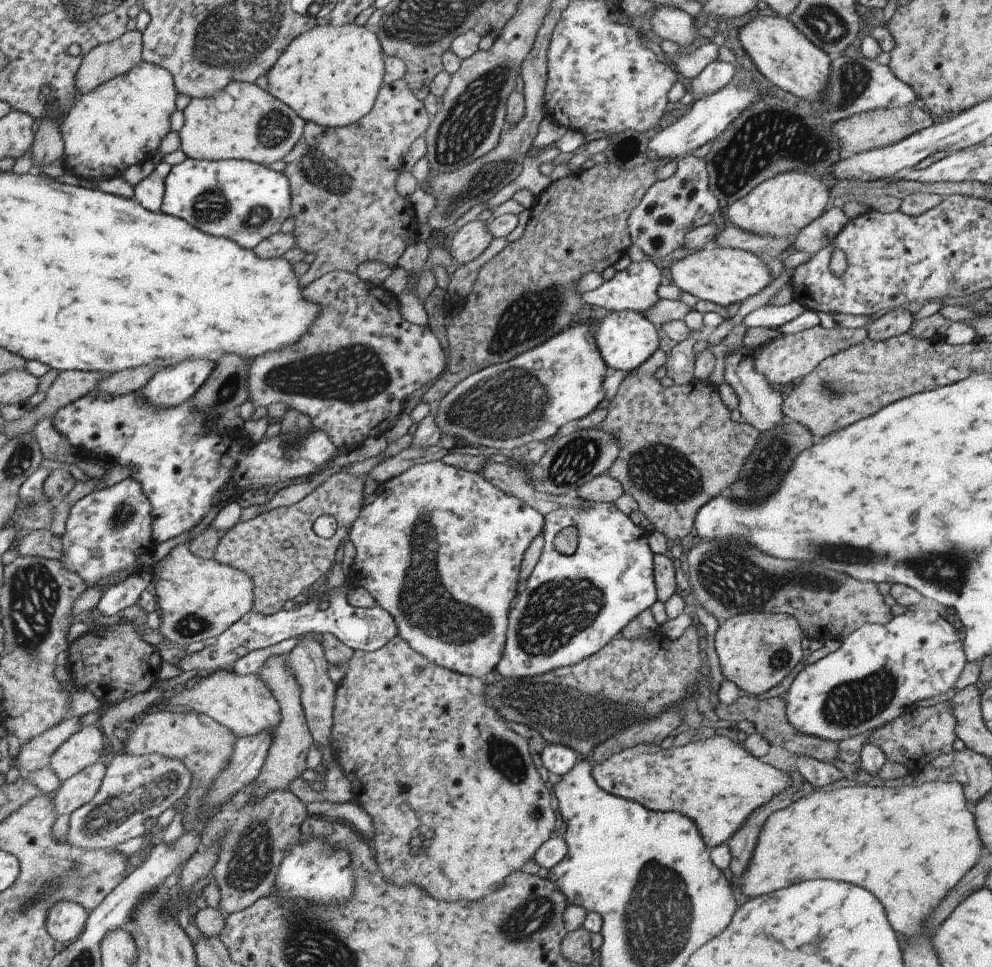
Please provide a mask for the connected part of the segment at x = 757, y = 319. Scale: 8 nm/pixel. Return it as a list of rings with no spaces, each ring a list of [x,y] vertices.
[[[795,300],[779,307],[765,305],[747,314],[742,323],[746,328],[778,327],[795,319],[806,310]]]

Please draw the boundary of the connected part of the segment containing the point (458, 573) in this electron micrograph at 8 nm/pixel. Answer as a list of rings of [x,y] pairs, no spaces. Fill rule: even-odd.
[[[442,459],[417,464],[387,481],[384,487],[385,492],[365,506],[360,519],[353,526],[353,532],[350,533],[350,541],[356,548],[355,575],[359,584],[377,600],[378,605],[395,618],[400,636],[404,637],[416,652],[434,664],[454,672],[481,679],[490,678],[504,653],[513,600],[517,600],[517,592],[521,593],[521,564],[525,564],[525,552],[529,552],[529,544],[533,544],[533,540],[537,540],[537,536],[544,532],[544,517],[541,516],[541,512],[536,512],[512,495],[505,496],[503,492],[493,488],[489,480],[479,472],[453,467]]]

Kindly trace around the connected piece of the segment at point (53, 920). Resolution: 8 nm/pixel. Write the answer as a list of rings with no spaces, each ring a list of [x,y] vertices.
[[[61,900],[48,913],[48,932],[55,941],[73,943],[85,931],[90,912],[74,901]]]

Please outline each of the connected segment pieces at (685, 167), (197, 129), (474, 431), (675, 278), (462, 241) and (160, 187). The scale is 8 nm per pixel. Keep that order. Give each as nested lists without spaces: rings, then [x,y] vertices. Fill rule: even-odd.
[[[688,154],[676,163],[673,176],[649,186],[626,221],[630,242],[654,260],[681,247],[684,236],[711,223],[711,216],[718,209],[717,199],[709,191],[705,160]]]
[[[233,81],[224,89],[221,96],[193,97],[184,112],[184,125],[180,130],[182,139],[181,150],[191,159],[208,159],[221,161],[238,159],[252,161],[264,166],[269,166],[278,160],[284,161],[297,147],[304,136],[308,122],[290,108],[284,101],[279,100],[268,90],[259,88],[257,84]]]
[[[576,318],[564,330],[551,336],[545,343],[527,350],[512,360],[490,365],[475,374],[467,376],[449,395],[439,403],[431,405],[442,434],[450,435],[456,444],[494,447],[511,450],[529,442],[548,443],[561,426],[579,421],[587,416],[604,399],[602,383],[606,365],[598,352],[592,333],[595,321]]]
[[[709,245],[697,253],[675,260],[664,272],[677,289],[695,298],[726,307],[742,303],[749,296],[759,293],[774,280],[765,262],[753,254],[738,249]]]
[[[483,221],[469,222],[453,237],[449,253],[460,265],[479,258],[492,240],[489,224]]]
[[[161,162],[136,188],[136,201],[152,212],[161,212],[166,194],[166,180],[172,172],[167,162]]]

